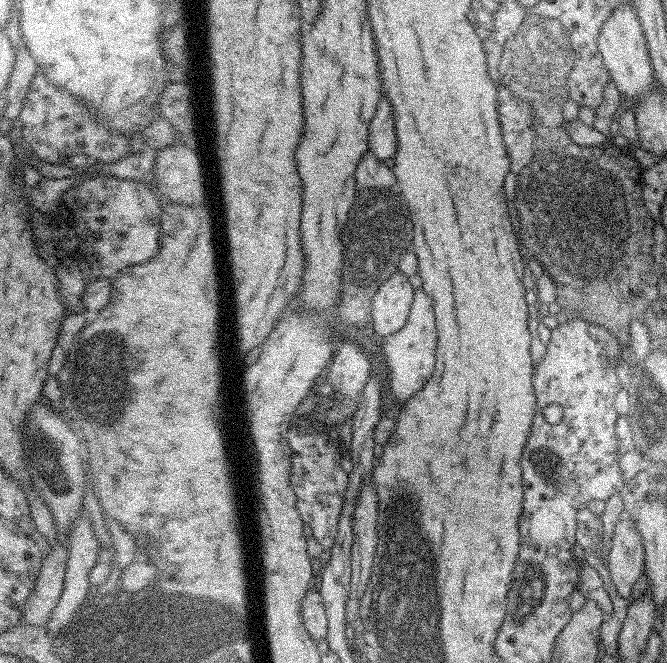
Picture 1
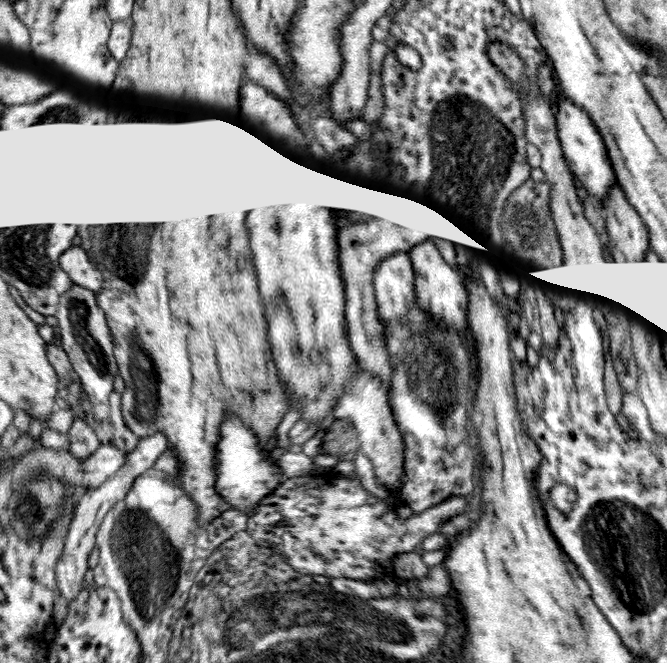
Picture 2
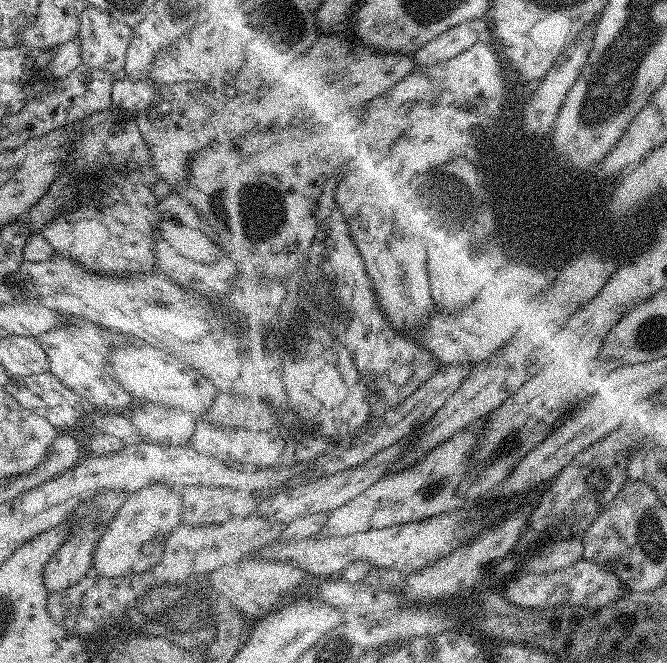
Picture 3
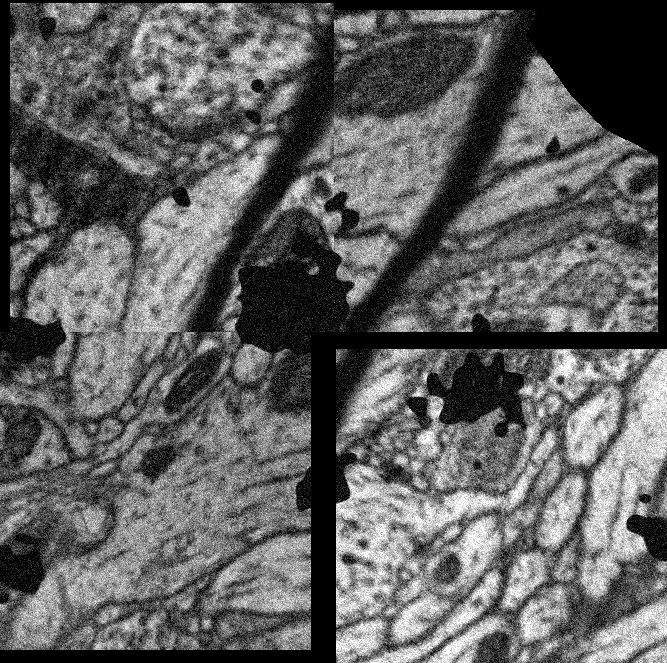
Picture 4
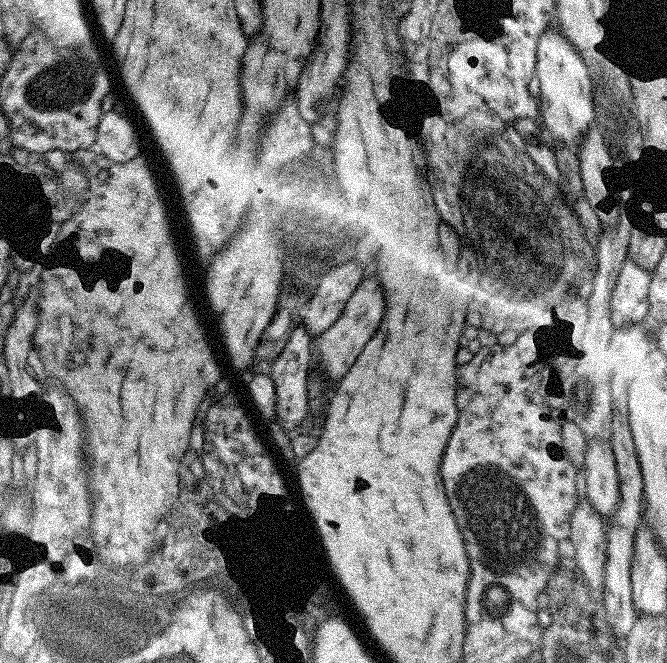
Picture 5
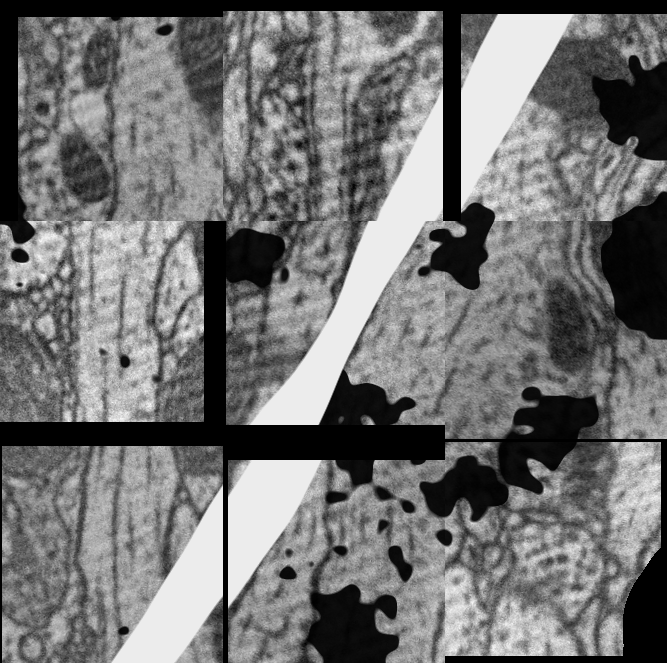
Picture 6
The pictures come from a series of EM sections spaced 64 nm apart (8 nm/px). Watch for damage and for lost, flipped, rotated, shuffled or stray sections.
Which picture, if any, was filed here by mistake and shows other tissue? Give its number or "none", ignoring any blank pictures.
3

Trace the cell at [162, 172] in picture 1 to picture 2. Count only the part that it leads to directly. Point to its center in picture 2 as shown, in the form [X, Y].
[83, 271]

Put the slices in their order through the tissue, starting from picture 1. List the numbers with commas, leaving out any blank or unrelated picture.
1, 6, 5, 4, 2

